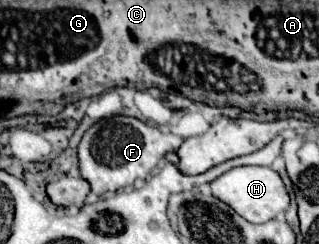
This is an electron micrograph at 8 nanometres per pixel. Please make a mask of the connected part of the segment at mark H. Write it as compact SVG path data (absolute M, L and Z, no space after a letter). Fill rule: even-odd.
M238 166L238 168L232 168L226 174L212 180L210 190L218 200L226 202L242 218L246 218L248 222L254 222L254 224L268 222L268 220L280 216L290 206L290 198L288 198L288 192L284 188L282 178L272 168L266 168L266 166Z

